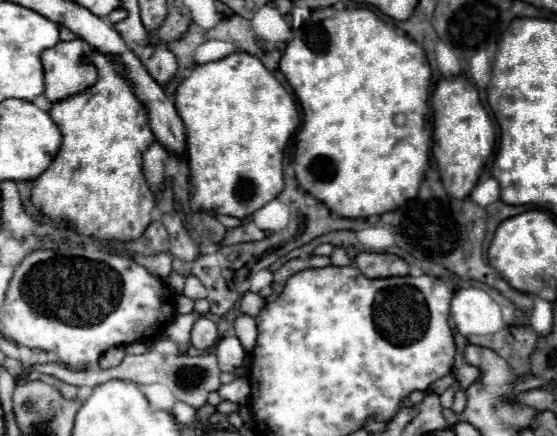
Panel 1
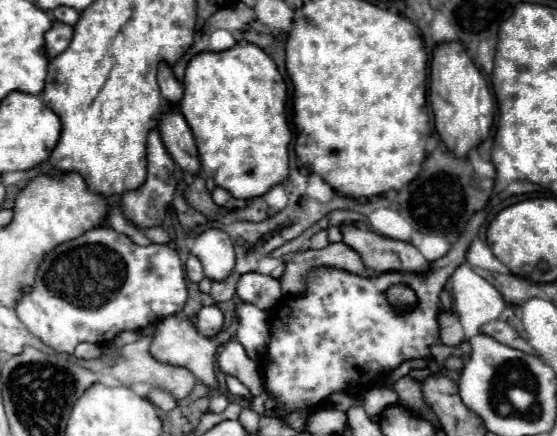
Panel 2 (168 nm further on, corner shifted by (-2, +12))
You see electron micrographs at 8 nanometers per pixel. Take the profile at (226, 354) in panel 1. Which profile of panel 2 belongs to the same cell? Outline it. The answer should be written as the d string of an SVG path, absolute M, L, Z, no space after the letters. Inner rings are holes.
M236 338L224 342L222 352L218 356L218 366L224 374L240 378L244 386L252 392L252 396L260 396L264 392L264 378L258 362L246 356L244 346Z

